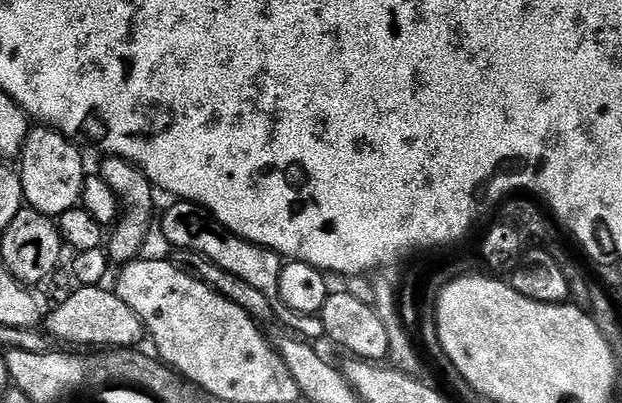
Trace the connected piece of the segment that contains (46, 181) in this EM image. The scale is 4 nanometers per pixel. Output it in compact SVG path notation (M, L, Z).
M45 126L35 127L29 134L22 147L20 157L20 175L22 178L22 195L29 207L38 211L44 216L59 218L66 211L79 207L82 198L82 183L86 180L88 169L82 165L82 156L73 139L68 136L61 136L53 128Z

